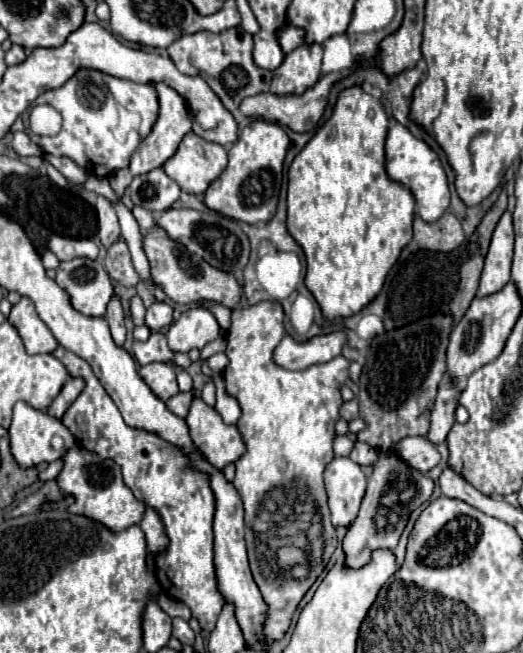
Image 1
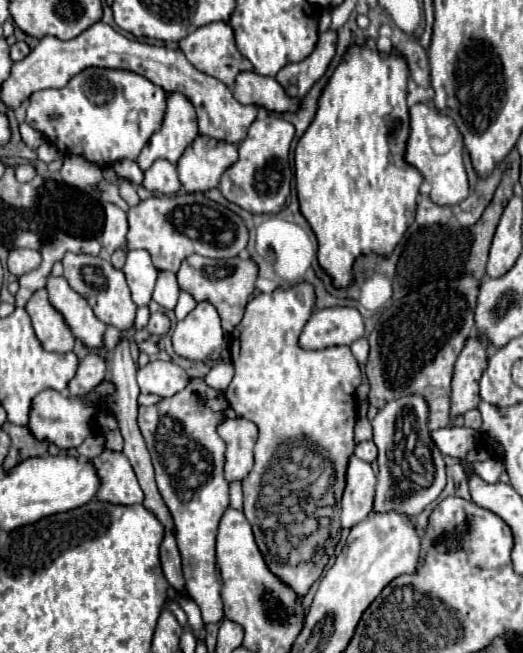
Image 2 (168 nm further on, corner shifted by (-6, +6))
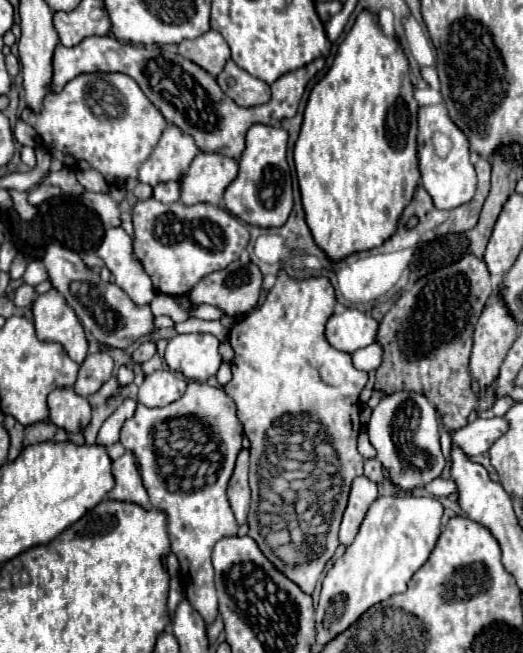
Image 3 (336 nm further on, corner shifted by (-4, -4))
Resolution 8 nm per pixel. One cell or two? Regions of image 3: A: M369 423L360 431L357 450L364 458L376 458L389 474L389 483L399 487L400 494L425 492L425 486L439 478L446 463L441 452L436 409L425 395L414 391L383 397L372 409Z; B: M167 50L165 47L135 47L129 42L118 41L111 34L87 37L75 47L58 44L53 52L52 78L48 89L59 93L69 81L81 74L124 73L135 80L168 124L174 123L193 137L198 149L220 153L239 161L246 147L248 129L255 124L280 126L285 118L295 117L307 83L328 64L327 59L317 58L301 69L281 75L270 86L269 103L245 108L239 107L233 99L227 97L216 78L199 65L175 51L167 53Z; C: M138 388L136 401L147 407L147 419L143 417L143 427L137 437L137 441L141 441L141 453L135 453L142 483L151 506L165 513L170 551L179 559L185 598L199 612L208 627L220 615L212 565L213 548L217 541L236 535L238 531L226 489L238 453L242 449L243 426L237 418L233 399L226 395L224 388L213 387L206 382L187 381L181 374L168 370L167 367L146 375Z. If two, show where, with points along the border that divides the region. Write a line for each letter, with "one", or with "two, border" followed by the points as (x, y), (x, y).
A: two, border (365, 428), (368, 440), (375, 450), (376, 457)
B: one
C: two, border (187, 381), (184, 392), (175, 401), (164, 406), (147, 407)

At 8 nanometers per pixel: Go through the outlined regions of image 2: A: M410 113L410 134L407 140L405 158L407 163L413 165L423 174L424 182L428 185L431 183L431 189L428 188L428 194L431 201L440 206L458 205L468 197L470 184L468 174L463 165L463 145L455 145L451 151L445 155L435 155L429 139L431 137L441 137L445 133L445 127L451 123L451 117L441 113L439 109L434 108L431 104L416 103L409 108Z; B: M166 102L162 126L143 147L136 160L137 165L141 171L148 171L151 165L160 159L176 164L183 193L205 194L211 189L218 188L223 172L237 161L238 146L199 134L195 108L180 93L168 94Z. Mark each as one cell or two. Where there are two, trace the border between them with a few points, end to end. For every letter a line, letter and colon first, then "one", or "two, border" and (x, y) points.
A: one
B: two, border (199, 135), (184, 149), (176, 164)

